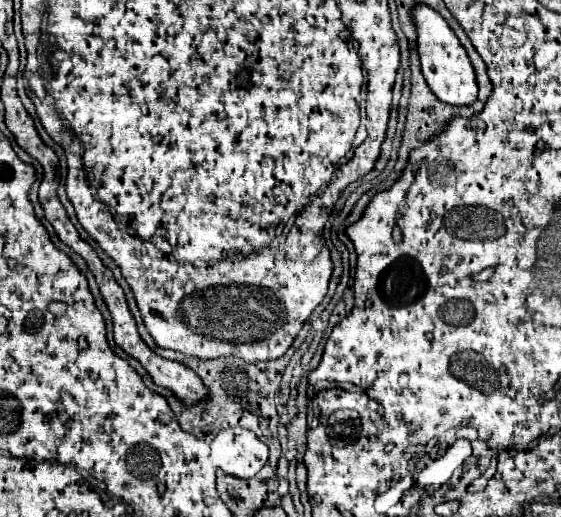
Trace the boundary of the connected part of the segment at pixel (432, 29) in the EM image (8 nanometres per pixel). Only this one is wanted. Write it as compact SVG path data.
M418 4L412 12L412 18L418 26L418 54L422 62L422 74L430 86L430 90L438 96L440 102L452 104L452 106L468 106L476 102L478 96L478 84L474 68L468 60L466 50L462 48L456 34L450 30L446 20L434 12L432 8Z

